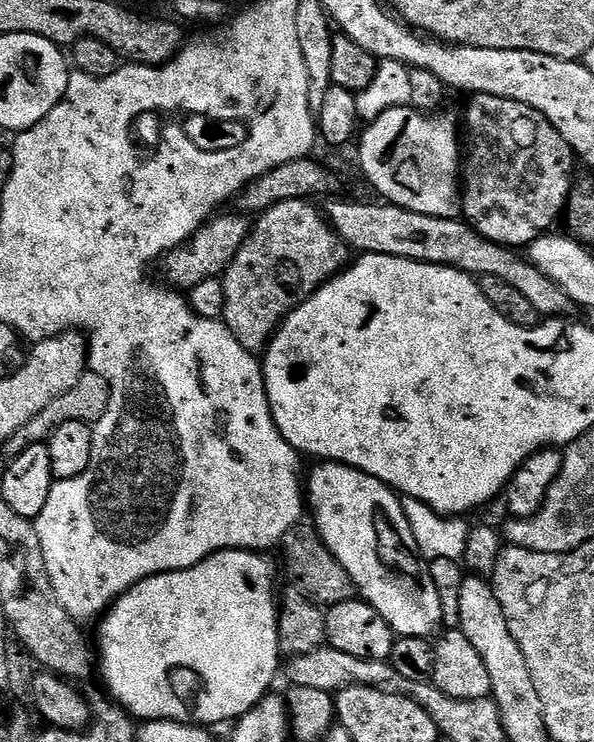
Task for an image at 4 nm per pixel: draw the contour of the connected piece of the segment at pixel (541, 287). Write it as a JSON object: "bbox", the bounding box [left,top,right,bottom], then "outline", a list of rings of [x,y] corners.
{"bbox":[322,198,573,318],"outline":[[[332,198],[323,205],[322,211],[328,223],[348,244],[353,253],[369,256],[386,254],[390,258],[406,258],[423,264],[441,264],[459,272],[466,272],[473,278],[493,276],[502,278],[538,310],[541,318],[564,318],[573,311],[572,299],[542,270],[532,265],[531,260],[517,254],[511,248],[490,242],[478,234],[463,219],[438,218],[430,214],[418,214],[397,204],[379,202],[367,204],[364,200],[340,200]]]}

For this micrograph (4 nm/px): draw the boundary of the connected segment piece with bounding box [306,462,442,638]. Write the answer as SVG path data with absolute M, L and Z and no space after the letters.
M320 462L315 466L317 468L306 476L306 504L322 542L326 542L330 554L334 554L338 562L342 562L346 574L350 574L353 589L367 604L374 606L374 610L378 610L382 618L386 618L397 637L431 637L431 632L436 627L441 627L442 606L438 590L434 586L434 578L430 578L428 573L429 565L420 555L414 530L410 530L404 500L378 478L357 468L351 468L349 464Z

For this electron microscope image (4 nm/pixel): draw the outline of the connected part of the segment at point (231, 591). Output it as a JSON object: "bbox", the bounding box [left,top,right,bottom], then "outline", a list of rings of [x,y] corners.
{"bbox":[98,548,282,726],"outline":[[[225,548],[181,572],[163,572],[146,578],[120,596],[115,604],[104,613],[98,624],[100,627],[98,672],[104,675],[104,684],[108,687],[107,695],[115,700],[129,716],[140,722],[173,720],[178,724],[213,726],[212,724],[224,724],[227,720],[235,722],[241,716],[246,715],[263,696],[269,695],[271,688],[268,687],[275,682],[276,672],[278,676],[282,668],[276,568],[272,565],[270,557],[271,555],[268,554],[248,552],[244,548]]]}

